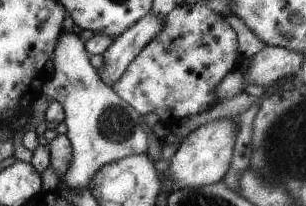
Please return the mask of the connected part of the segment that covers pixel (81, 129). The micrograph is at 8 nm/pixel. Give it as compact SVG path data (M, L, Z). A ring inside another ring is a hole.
M62 30L59 33L50 61L53 61L54 70L42 85L40 95L61 103L65 135L71 145L67 169L58 177L61 185L67 189L87 189L89 179L103 165L123 157L146 154L149 130L143 117L99 79L77 31L65 33Z

